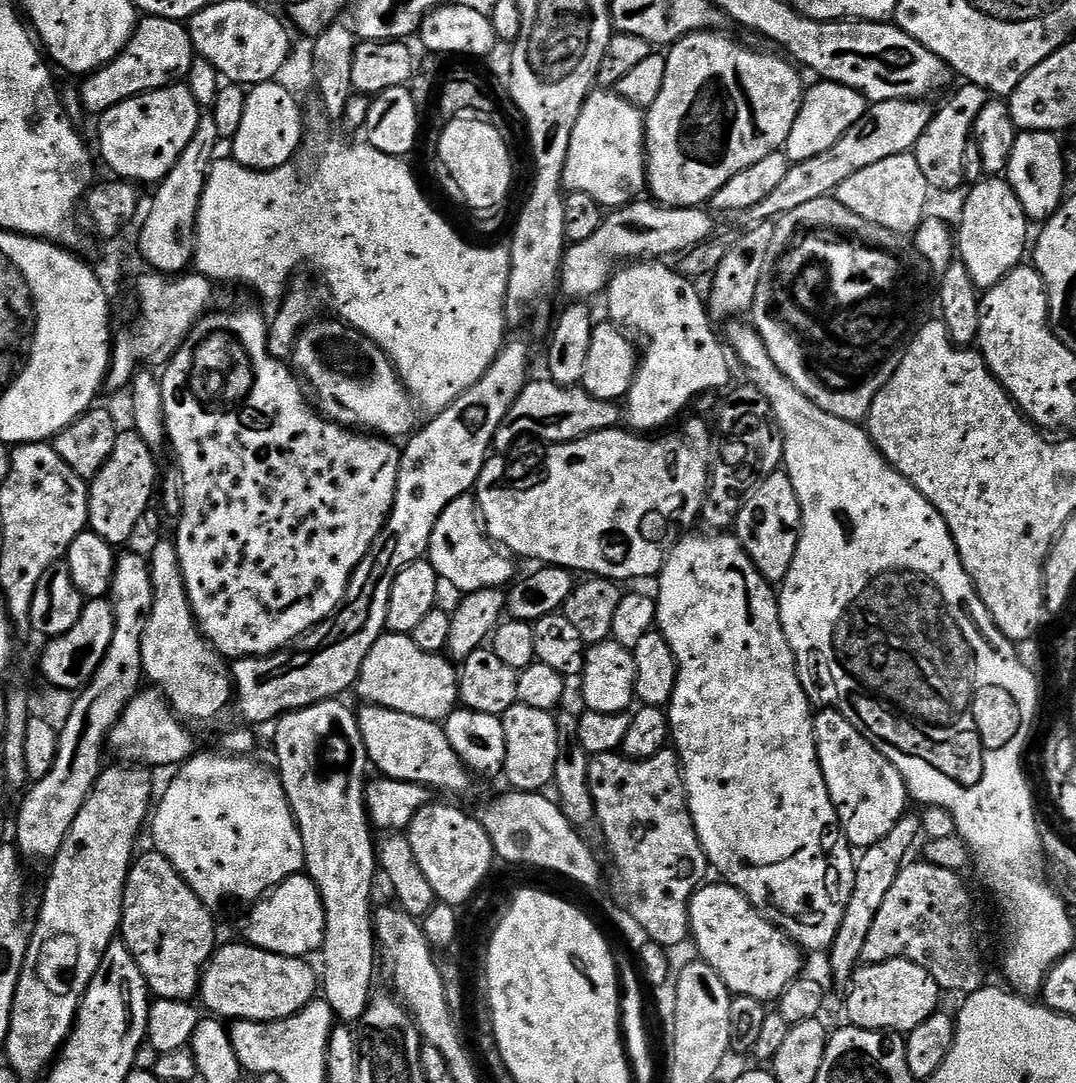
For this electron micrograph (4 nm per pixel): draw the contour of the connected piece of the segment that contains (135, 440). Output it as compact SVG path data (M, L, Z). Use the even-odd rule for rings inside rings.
M135 430L121 431L116 438L114 454L98 470L88 489L88 528L102 537L107 544L121 546L136 532L148 503L158 488L154 449Z

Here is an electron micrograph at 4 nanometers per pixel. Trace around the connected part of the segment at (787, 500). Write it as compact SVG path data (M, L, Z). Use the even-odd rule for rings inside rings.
M777 470L760 483L755 484L740 506L740 513L737 514L734 525L734 535L746 550L750 562L754 562L758 574L762 574L762 578L766 578L773 586L783 584L786 574L790 574L790 562L794 562L794 550L800 541L801 522L802 510L798 502L798 494L794 490L794 482L790 482L787 472L783 470Z

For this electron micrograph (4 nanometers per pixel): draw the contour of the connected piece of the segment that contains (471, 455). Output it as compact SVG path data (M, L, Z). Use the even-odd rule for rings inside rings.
M509 339L500 349L494 363L486 370L486 374L482 374L482 378L474 382L470 390L450 402L446 410L431 417L427 421L429 424L424 429L421 427L407 441L408 445L403 445L392 512L384 524L384 529L372 543L372 549L356 567L352 581L348 583L348 595L344 603L327 620L311 628L299 640L279 652L274 652L271 656L245 656L231 661L234 696L238 704L240 700L240 716L245 720L241 720L245 725L271 725L287 712L297 712L321 704L324 700L343 697L343 692L347 688L349 691L355 685L362 670L362 662L366 662L366 654L370 654L374 642L378 642L378 638L385 635L386 606L390 606L390 586L394 586L394 578L398 578L398 574L403 568L410 566L410 562L421 559L427 553L434 526L438 518L442 518L442 510L446 510L446 506L450 506L450 502L454 502L459 496L467 496L475 489L484 469L484 462L493 451L498 426L528 383L528 348L520 340Z

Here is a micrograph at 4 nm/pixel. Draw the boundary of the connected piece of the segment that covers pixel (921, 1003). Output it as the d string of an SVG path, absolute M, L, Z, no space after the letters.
M887 960L884 964L864 964L853 974L848 992L848 1016L853 1025L858 1028L869 1028L875 1032L895 1032L907 1034L914 1026L922 1026L926 1018L930 1018L941 1007L940 995L942 989L934 982L934 978L922 966L909 960Z

